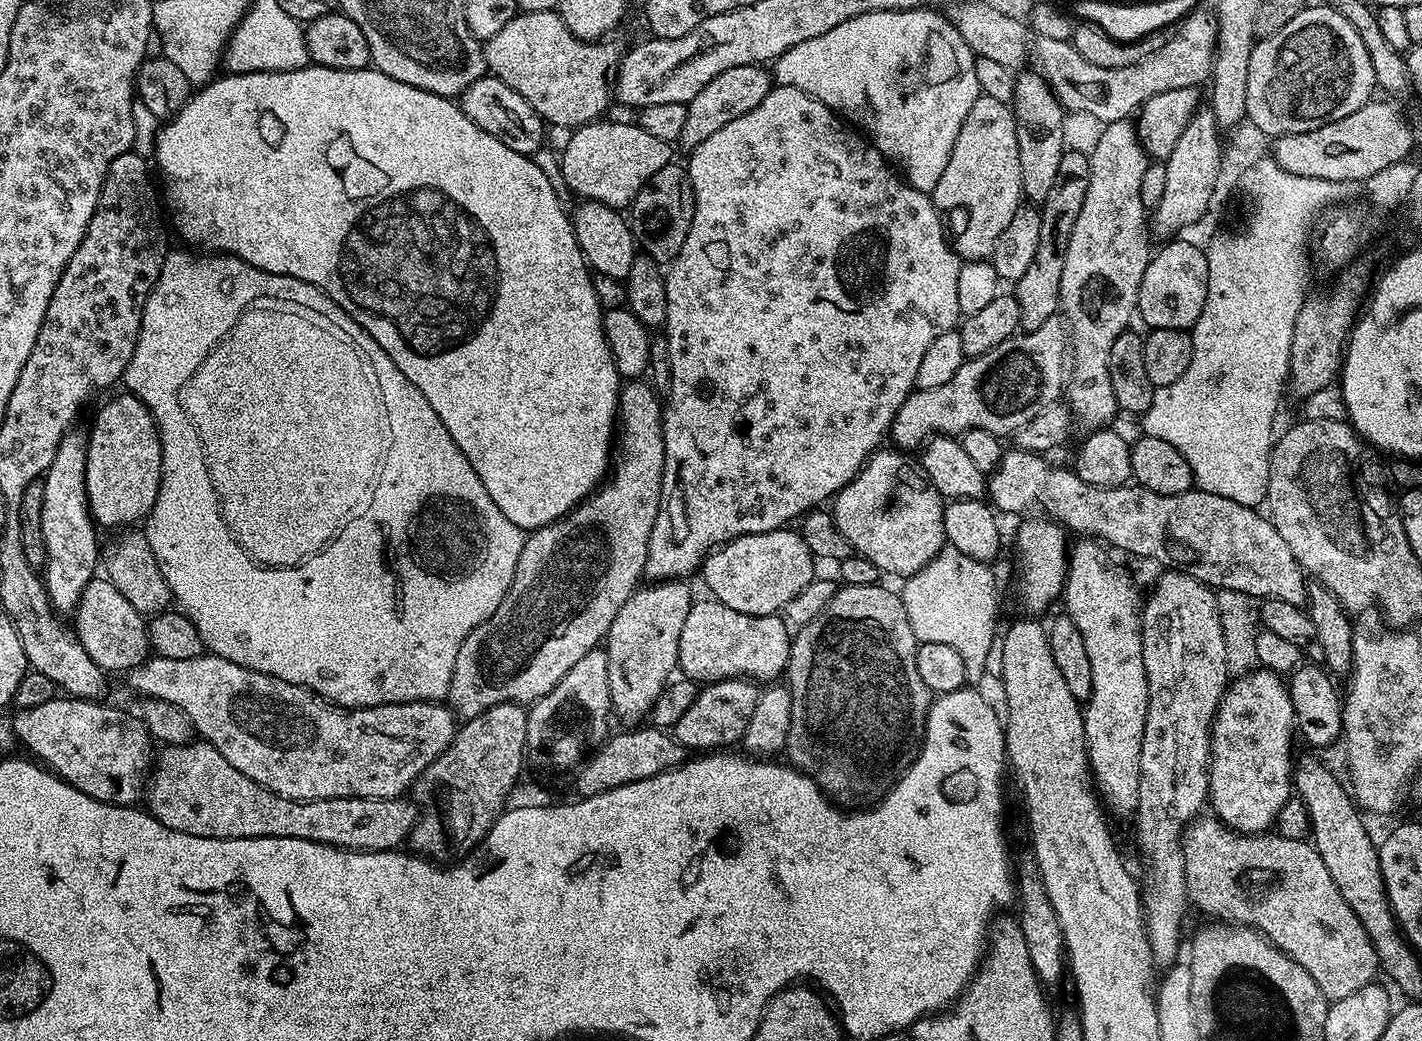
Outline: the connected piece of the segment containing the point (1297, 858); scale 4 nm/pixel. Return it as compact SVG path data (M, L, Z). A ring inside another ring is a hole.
M1207 815L1193 819L1180 838L1180 850L1184 855L1184 881L1188 887L1188 899L1193 905L1196 903L1202 911L1216 916L1212 918L1256 929L1275 948L1298 962L1298 966L1302 966L1302 970L1306 970L1306 974L1318 982L1318 990L1322 990L1330 1002L1346 998L1354 994L1354 990L1360 990L1377 979L1378 961L1374 946L1368 941L1362 922L1354 910L1350 910L1338 886L1334 886L1334 878L1330 878L1330 870L1326 870L1326 862L1322 862L1318 850L1307 839L1233 832L1215 815Z

